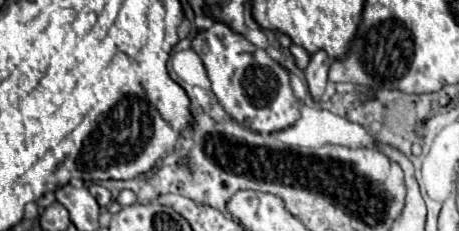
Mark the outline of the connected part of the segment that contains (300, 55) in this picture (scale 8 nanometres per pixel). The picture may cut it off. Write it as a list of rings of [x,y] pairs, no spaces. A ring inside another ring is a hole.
[[[291,44],[291,48],[289,48],[289,52],[293,54],[293,58],[295,58],[295,64],[297,64],[297,68],[301,68],[301,70],[305,70],[307,68],[307,64],[309,64],[309,54],[301,48],[301,46],[295,46],[295,44]]]

